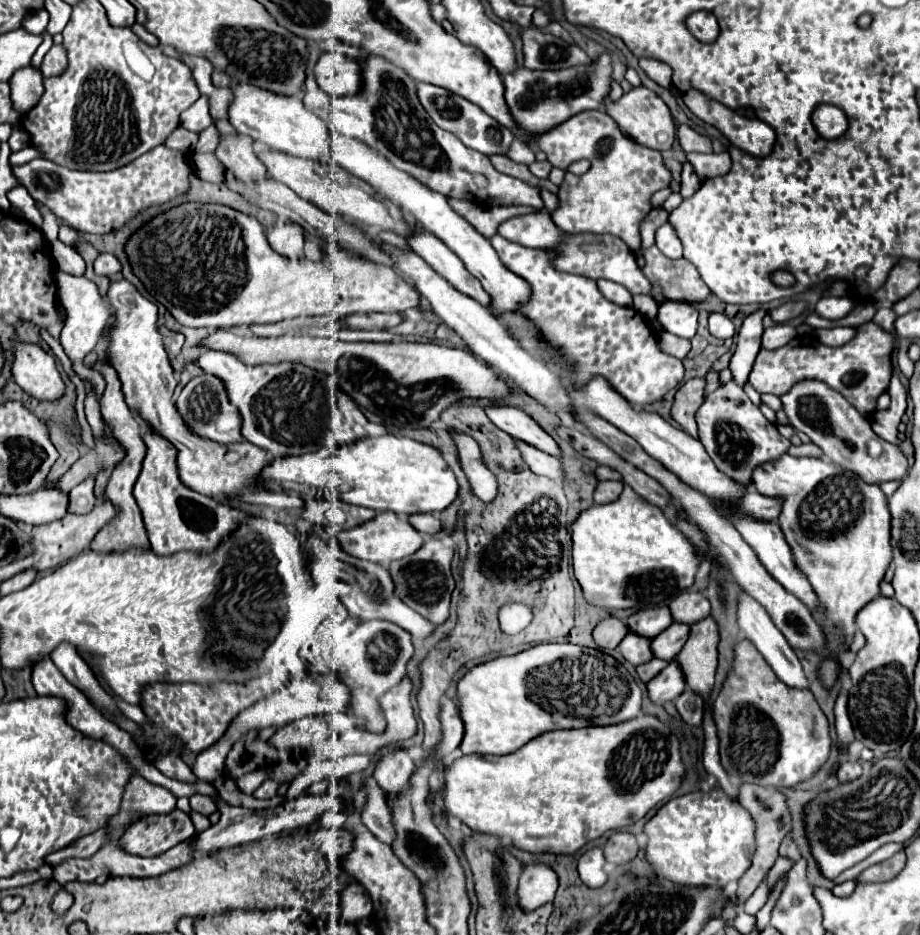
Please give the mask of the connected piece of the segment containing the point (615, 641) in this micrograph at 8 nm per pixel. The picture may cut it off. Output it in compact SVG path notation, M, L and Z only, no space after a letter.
M608 617L602 619L596 627L594 627L594 641L604 647L604 649L616 649L620 645L620 641L628 635L628 625L616 617Z

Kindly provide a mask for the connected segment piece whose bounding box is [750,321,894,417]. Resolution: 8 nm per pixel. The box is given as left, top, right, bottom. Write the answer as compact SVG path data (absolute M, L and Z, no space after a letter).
M873 321L857 327L856 331L852 341L842 347L822 345L816 341L814 335L798 335L796 341L780 349L762 349L750 373L750 383L758 393L772 393L782 397L784 393L788 393L788 389L792 389L792 385L796 385L796 381L824 381L826 385L836 387L836 391L842 393L864 417L870 417L876 411L876 401L880 393L884 393L890 385L890 355L894 349L894 340Z

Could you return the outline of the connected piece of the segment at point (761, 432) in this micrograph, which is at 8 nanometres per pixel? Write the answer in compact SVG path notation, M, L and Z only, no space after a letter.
M730 381L710 393L704 405L698 409L696 421L700 441L714 465L744 485L752 485L750 475L758 465L778 459L790 447L790 439L778 433L776 425L762 415L762 411L750 401L744 389L736 385L736 381Z

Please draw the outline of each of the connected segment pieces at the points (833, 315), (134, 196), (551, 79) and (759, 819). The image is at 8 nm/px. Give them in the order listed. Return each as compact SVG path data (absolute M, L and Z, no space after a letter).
M823 297L815 306L816 313L830 321L838 321L846 317L852 309L854 309L854 303L850 301L850 297Z
M158 145L140 159L108 173L72 171L48 159L32 159L24 165L12 165L12 175L36 203L42 203L60 221L82 233L104 235L112 229L120 229L138 211L184 193L188 189L190 165L184 153Z
M602 53L596 61L588 65L576 65L560 71L532 71L526 67L516 69L516 73L504 75L506 103L514 121L520 129L538 135L550 131L552 127L564 123L572 115L588 109L600 109L610 93L612 81L612 61L608 53Z
M744 783L740 787L740 805L752 815L754 823L756 823L756 831L754 831L754 837L756 837L756 851L754 851L754 857L752 857L752 865L750 869L740 877L738 881L738 891L736 891L736 905L744 905L746 899L756 891L756 887L766 879L768 871L772 869L776 857L778 857L778 847L780 847L780 841L784 839L784 835L788 833L788 827L790 827L790 813L788 813L788 807L784 803L784 795L780 795L776 789L764 789L760 785L748 785Z

